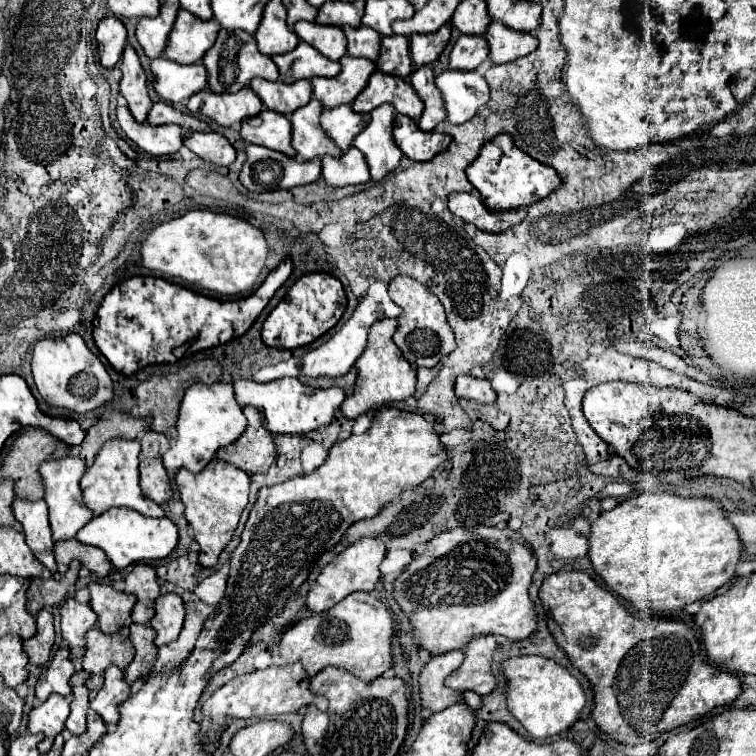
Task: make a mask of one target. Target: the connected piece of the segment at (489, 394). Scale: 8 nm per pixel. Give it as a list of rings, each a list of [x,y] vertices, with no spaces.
[[[460,375],[454,385],[456,397],[464,399],[474,399],[478,403],[494,403],[496,393],[490,387],[488,379],[474,379],[470,375]]]

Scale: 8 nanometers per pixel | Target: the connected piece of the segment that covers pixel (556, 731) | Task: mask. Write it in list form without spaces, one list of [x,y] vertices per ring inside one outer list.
[[[524,655],[508,659],[502,669],[508,677],[508,709],[530,735],[538,739],[554,737],[568,731],[580,719],[586,705],[586,693],[566,667],[546,657]]]

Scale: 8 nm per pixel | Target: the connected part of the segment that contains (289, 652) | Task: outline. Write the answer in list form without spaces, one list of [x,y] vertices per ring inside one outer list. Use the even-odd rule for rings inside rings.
[[[358,591],[342,599],[328,611],[310,615],[300,623],[292,625],[278,645],[272,647],[272,663],[288,665],[292,661],[302,661],[310,675],[316,675],[328,665],[342,667],[364,681],[380,677],[384,671],[392,669],[392,639],[394,639],[394,615],[388,605],[370,593]]]

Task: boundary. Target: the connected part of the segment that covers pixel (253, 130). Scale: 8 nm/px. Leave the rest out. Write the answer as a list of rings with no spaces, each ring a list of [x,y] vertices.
[[[264,109],[260,111],[260,115],[242,121],[240,135],[248,143],[280,151],[288,157],[296,157],[296,151],[292,149],[290,143],[290,135],[292,135],[290,131],[292,131],[290,121],[284,115]]]

